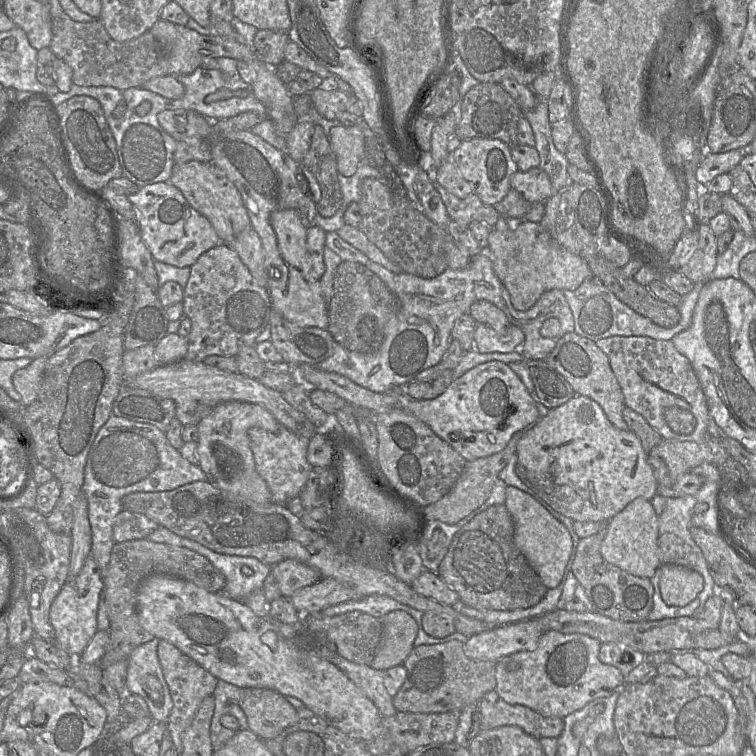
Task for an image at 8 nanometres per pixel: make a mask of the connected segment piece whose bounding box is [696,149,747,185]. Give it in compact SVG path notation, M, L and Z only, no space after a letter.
M734 149L725 153L706 153L696 169L696 179L707 184L720 174L729 173L746 154L747 149Z

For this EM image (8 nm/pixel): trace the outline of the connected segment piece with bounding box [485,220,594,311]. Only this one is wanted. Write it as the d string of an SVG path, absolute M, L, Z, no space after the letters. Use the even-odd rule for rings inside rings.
M522 220L515 230L491 229L488 247L492 267L508 290L516 310L529 310L541 295L552 289L578 289L588 278L594 277L586 260L559 245L540 223Z

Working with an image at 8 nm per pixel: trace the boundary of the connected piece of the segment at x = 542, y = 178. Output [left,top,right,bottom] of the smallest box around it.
[510,168,554,203]

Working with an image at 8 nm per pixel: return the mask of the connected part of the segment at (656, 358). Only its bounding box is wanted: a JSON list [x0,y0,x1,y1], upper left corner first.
[595,336,709,442]

